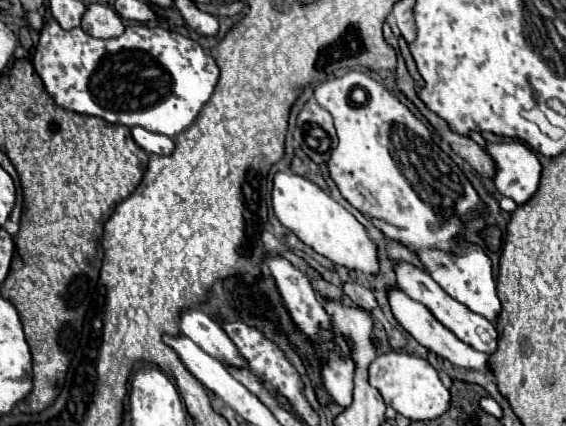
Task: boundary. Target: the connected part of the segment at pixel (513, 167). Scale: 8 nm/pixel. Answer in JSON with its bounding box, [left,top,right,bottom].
[487,142,541,206]

